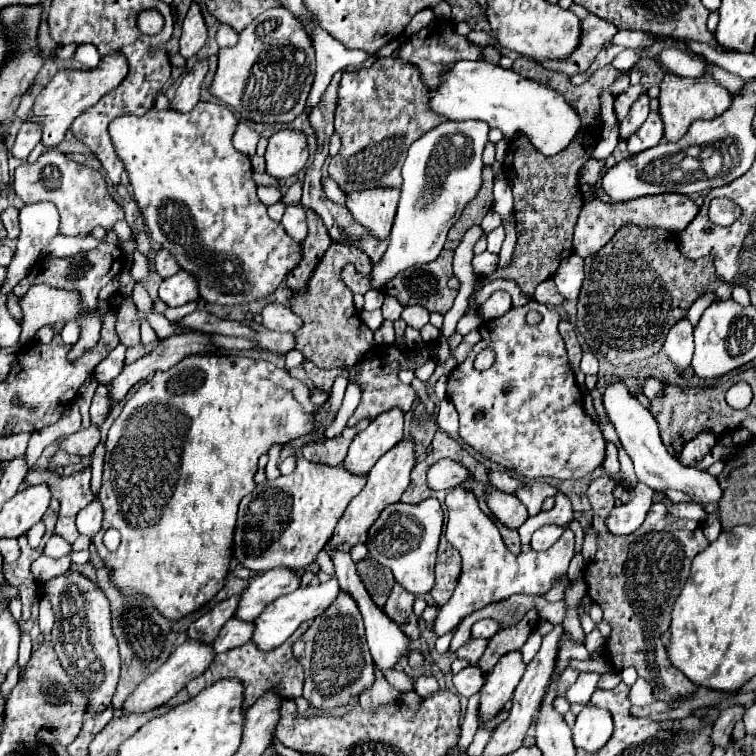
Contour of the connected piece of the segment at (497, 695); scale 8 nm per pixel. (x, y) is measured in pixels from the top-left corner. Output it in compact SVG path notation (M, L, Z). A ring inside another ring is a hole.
M512 650L496 662L494 670L486 676L486 684L482 686L482 696L480 696L482 720L492 718L498 710L504 708L504 704L512 698L520 678L524 676L524 668L526 664L522 660L520 650Z

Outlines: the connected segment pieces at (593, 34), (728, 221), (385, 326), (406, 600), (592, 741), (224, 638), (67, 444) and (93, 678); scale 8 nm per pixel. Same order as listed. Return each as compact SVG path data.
M590 14L588 18L582 20L582 28L584 28L584 36L582 36L582 44L580 44L576 56L572 56L572 60L564 60L564 62L556 62L556 60L548 62L546 60L546 62L542 62L544 68L564 70L566 66L574 66L574 74L582 74L590 68L596 54L604 48L604 44L608 44L618 32L618 28L612 22L598 18L594 14Z
M714 198L710 202L710 208L708 208L710 222L720 226L730 226L738 216L740 216L740 208L732 200Z
M384 320L381 327L374 332L376 345L391 345L395 342L395 330L393 322Z
M396 582L394 588L392 588L392 592L390 592L388 602L384 604L384 612L386 612L386 614L402 628L402 632L404 632L408 638L412 638L412 640L416 640L416 638L420 636L420 632L418 632L418 618L416 618L416 614L414 614L414 610L412 610L414 600L416 600L416 596L414 596L412 592L404 590L404 588Z
M586 706L572 728L574 746L586 752L598 752L612 736L612 718L608 710Z
M232 618L224 624L224 628L220 630L220 636L214 640L214 650L220 654L220 652L226 652L230 648L236 648L236 646L242 646L246 642L252 640L252 632L254 632L254 622L246 622L246 620L240 620L240 618Z
M90 424L90 426L80 426L76 432L66 434L60 440L60 450L68 454L78 454L78 456L90 456L100 442L100 426Z
M70 570L48 580L44 588L56 616L52 628L52 644L58 660L76 690L88 698L86 714L100 714L110 704L120 674L120 656L118 642L112 634L110 604L94 582Z

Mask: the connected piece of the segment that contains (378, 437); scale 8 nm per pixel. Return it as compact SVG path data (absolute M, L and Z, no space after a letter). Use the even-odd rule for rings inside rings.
M390 408L376 416L366 430L362 430L350 444L348 456L342 462L354 474L366 474L376 460L396 446L404 436L404 412Z

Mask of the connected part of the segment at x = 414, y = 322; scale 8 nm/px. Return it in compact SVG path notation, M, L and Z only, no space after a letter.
M406 306L402 310L402 318L406 320L406 324L416 328L416 330L420 330L422 324L428 322L428 316L430 316L430 312L426 308L422 308L422 306Z

